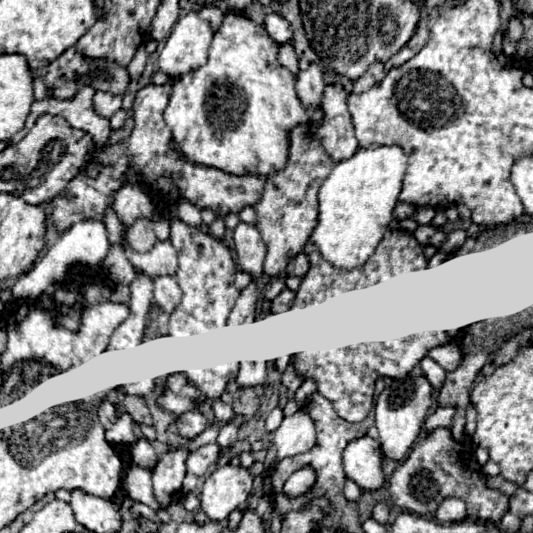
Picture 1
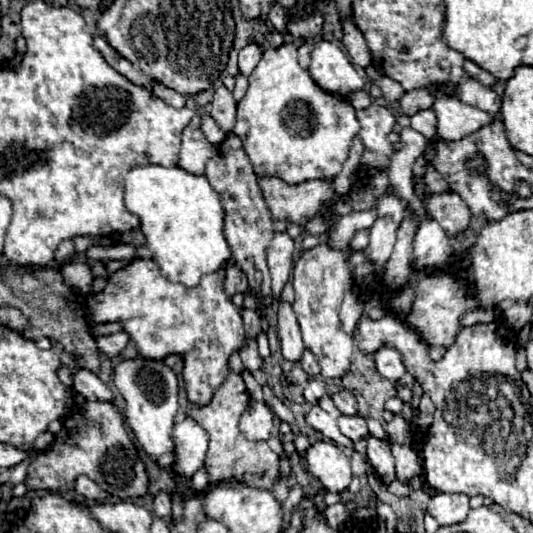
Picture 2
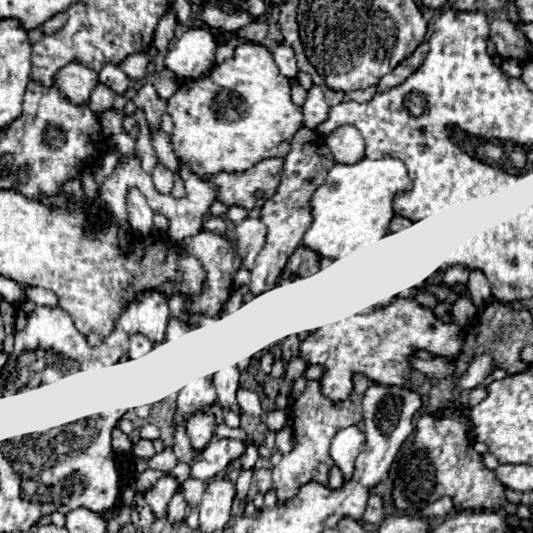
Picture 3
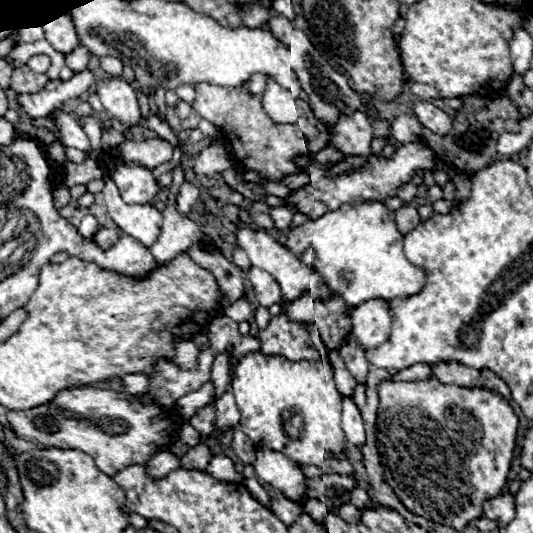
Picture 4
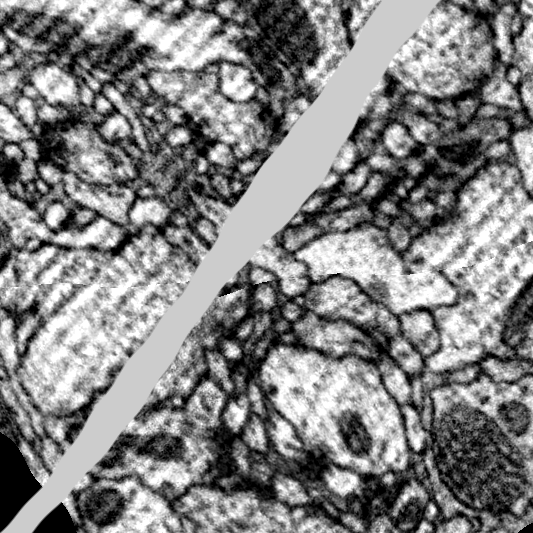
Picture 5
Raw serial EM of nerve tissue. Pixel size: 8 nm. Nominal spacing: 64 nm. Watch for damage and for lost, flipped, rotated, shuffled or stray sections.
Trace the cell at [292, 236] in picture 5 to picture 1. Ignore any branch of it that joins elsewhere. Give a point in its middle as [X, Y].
[298, 266]

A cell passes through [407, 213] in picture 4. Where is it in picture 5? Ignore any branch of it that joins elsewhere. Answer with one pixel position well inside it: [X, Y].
[400, 237]

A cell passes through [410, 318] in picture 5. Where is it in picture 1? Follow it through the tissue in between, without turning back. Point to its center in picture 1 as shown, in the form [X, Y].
[335, 131]

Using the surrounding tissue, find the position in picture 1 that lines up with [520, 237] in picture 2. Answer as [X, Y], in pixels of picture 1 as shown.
[6, 218]

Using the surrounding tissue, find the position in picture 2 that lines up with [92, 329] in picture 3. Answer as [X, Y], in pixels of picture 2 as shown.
[436, 351]

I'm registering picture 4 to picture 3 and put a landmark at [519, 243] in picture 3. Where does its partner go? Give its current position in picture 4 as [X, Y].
[516, 206]

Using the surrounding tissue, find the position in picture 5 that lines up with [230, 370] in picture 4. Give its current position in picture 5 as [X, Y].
[258, 372]

